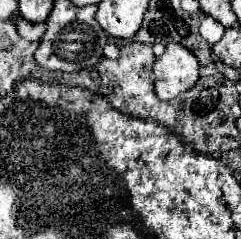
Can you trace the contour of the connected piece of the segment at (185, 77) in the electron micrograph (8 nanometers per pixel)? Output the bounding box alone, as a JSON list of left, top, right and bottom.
[154,44,198,100]

